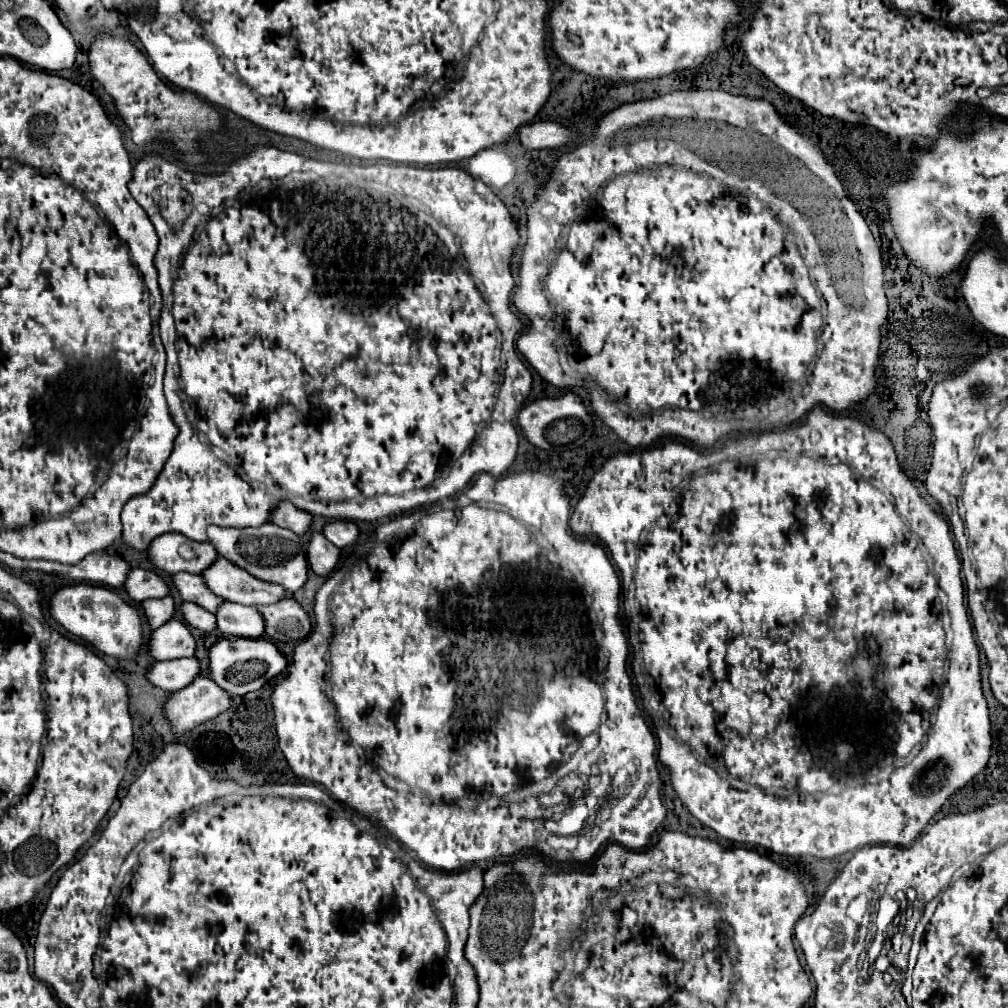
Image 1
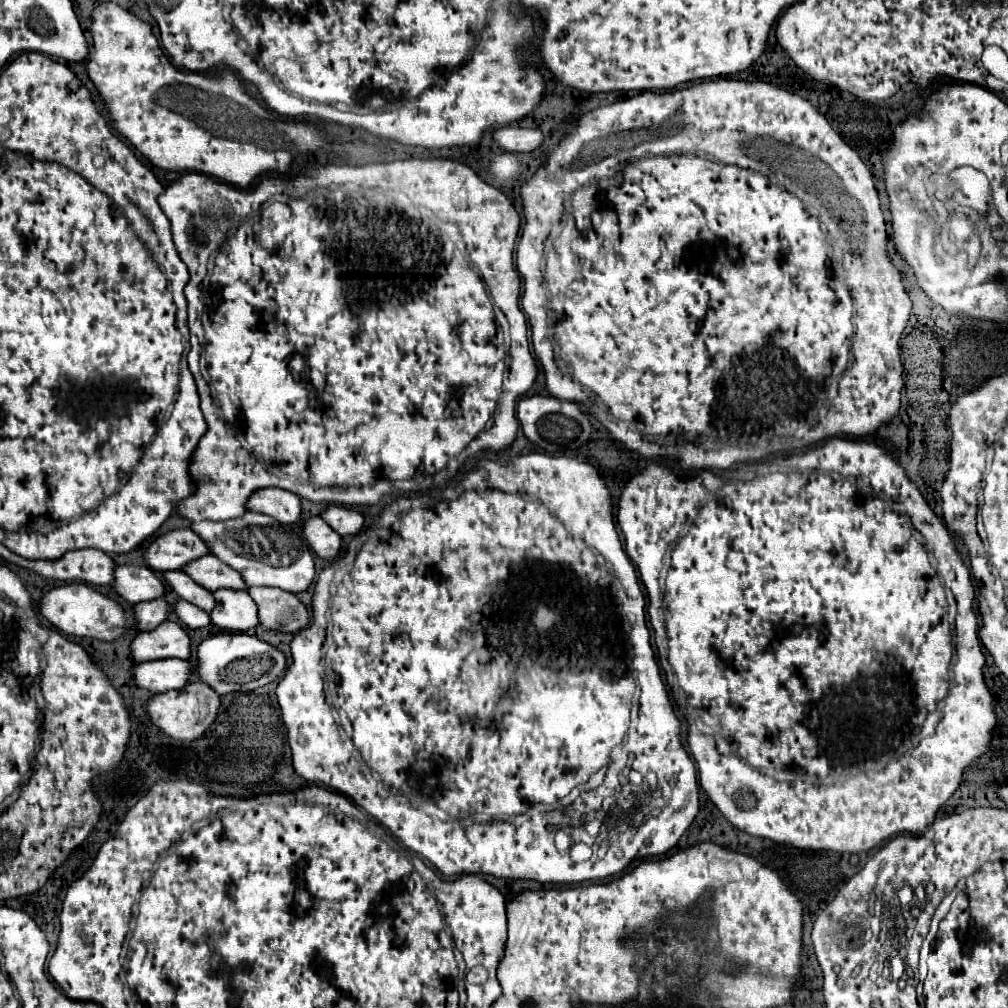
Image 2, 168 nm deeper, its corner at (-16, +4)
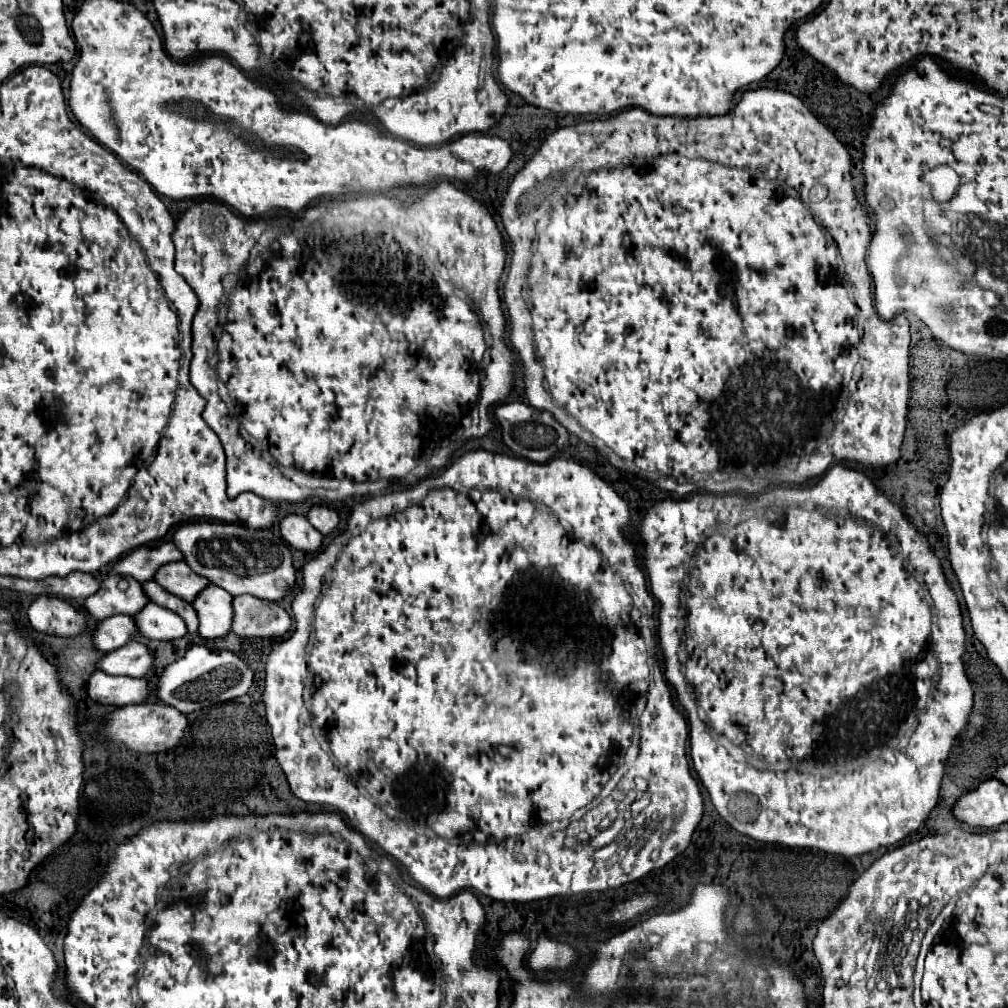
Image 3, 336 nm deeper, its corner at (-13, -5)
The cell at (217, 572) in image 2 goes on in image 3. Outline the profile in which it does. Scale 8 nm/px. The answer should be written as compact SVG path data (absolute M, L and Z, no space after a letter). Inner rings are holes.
M173 561L173 563L165 563L161 565L161 569L157 569L153 581L157 581L165 591L173 593L175 597L181 597L183 601L193 601L193 597L197 597L197 593L201 589L205 589L209 585L209 581L197 573L193 573L189 569L189 565L185 565L185 561Z

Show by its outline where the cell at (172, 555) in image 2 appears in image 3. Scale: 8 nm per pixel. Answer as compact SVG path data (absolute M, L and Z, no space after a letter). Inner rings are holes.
M169 541L161 543L157 547L141 547L133 549L133 553L127 553L121 561L113 565L113 571L125 577L133 577L139 583L149 581L155 571L171 561L181 561L181 551Z

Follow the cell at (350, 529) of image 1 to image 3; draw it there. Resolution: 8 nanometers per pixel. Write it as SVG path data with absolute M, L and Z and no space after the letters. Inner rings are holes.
M315 505L315 507L311 507L309 513L307 513L307 519L309 519L309 523L311 523L321 535L329 535L329 533L337 527L337 523L339 523L337 511L333 511L333 509L325 507L325 505Z

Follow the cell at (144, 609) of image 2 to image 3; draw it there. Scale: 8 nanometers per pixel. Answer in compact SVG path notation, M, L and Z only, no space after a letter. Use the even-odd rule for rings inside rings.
M115 615L107 621L101 621L93 631L93 645L101 653L109 653L113 649L119 649L127 641L135 637L137 629L129 615Z

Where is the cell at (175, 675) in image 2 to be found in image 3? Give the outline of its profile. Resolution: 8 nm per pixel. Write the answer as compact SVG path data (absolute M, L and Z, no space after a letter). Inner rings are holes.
M95 671L95 673L91 673L91 677L87 681L85 693L95 703L123 707L123 705L143 703L149 695L149 689L147 689L145 679L115 677L115 675L107 675L103 671Z

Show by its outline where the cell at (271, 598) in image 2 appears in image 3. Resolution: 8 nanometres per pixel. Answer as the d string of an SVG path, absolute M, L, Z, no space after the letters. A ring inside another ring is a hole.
M253 595L233 597L233 633L241 637L283 637L291 629L291 617L273 601L265 601Z

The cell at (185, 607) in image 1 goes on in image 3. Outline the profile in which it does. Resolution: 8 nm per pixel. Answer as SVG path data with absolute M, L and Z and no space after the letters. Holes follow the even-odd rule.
M147 603L145 609L133 615L133 623L137 625L137 635L151 641L171 641L187 635L187 627L181 617L157 603Z

